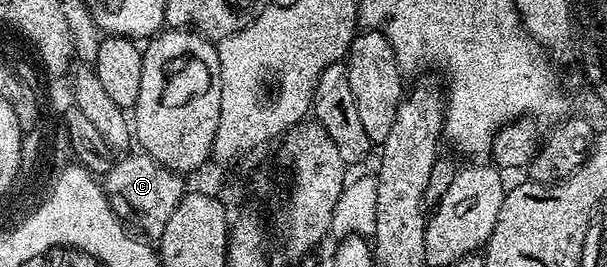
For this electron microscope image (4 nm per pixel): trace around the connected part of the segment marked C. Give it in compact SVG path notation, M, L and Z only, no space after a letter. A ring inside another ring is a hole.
M143 153L125 154L113 162L112 167L102 177L104 194L108 202L117 212L133 211L136 214L136 223L145 231L143 234L149 240L159 240L162 229L166 229L166 221L178 209L178 201L186 194L186 186L181 172L172 171L166 165L154 161L154 157ZM148 235L149 236L148 236ZM152 238L152 239L151 239Z

